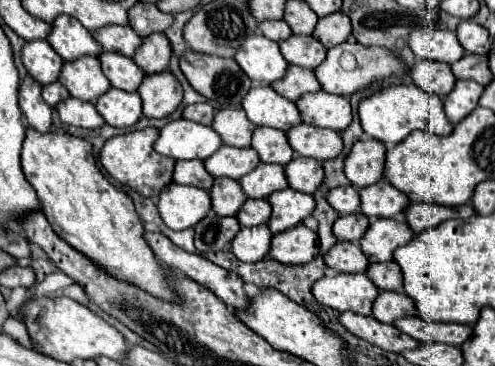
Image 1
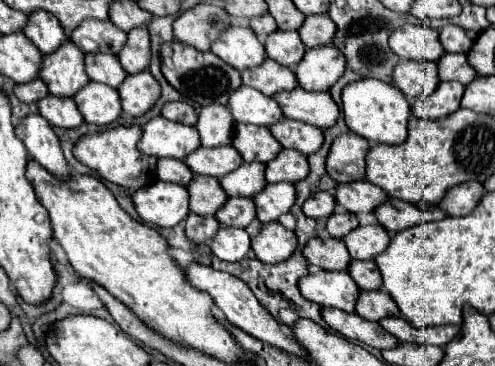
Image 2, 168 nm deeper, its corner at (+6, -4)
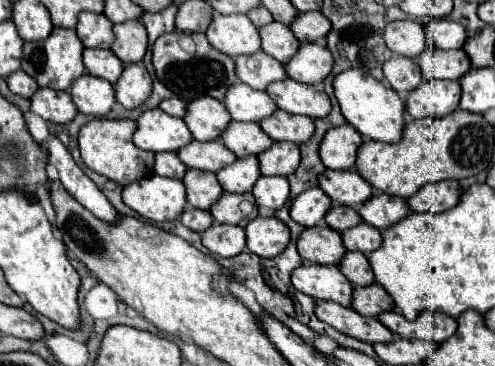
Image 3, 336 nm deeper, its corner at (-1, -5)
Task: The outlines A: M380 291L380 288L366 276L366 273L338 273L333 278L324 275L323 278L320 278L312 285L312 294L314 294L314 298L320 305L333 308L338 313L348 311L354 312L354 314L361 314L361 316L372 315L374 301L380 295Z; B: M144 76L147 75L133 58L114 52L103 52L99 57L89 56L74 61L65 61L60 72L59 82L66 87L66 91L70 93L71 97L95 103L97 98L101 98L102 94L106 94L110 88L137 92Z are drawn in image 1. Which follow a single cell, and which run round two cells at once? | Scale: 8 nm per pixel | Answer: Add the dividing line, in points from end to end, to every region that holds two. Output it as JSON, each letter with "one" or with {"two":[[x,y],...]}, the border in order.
{"A":"one","B":{"two":[[99,57],[101,69],[113,87]]}}

